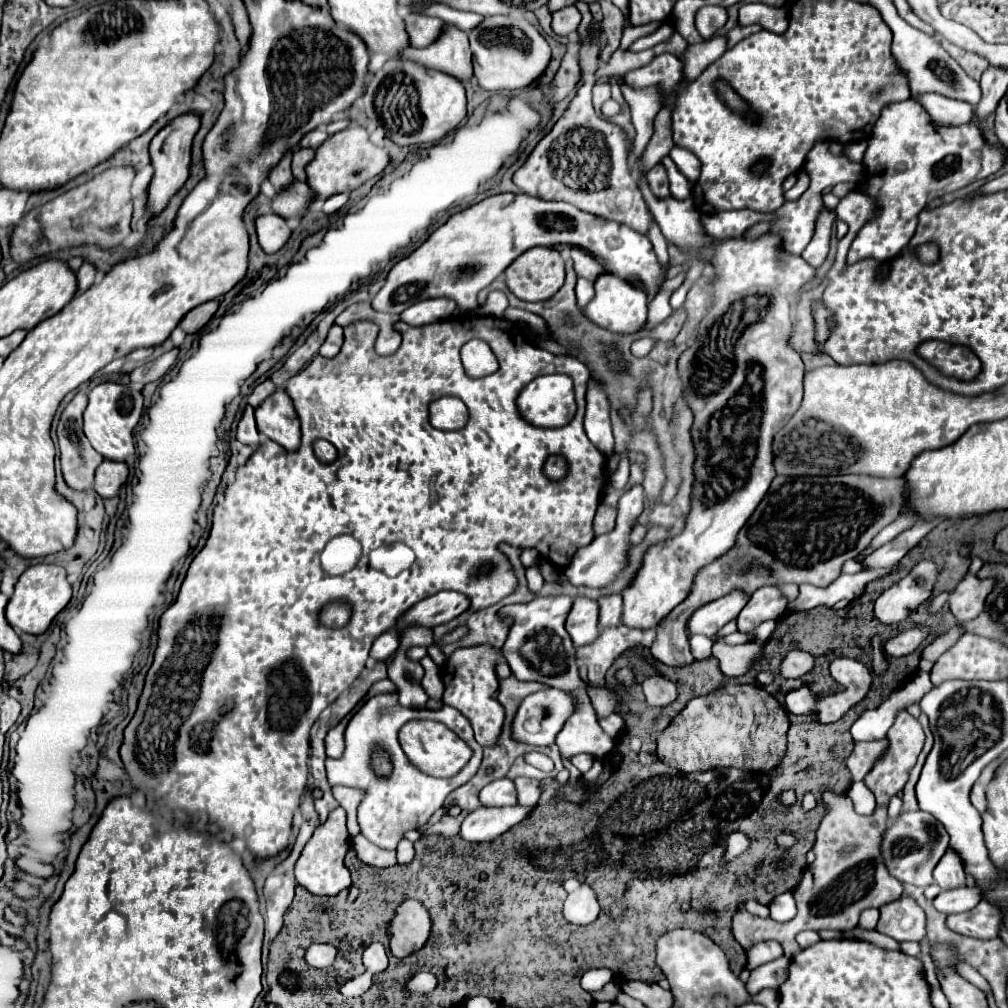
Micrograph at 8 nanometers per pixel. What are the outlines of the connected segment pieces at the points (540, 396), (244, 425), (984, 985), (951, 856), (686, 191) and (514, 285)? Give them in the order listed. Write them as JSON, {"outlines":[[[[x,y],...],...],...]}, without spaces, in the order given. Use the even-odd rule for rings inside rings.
{"outlines":[[[[565,374],[535,378],[521,390],[517,410],[535,428],[565,426],[576,413],[572,378]]],[[[247,406],[243,418],[239,420],[237,426],[237,440],[249,446],[259,446],[259,432],[257,432],[257,424],[255,424],[255,416],[253,416],[253,408]]],[[[960,962],[956,966],[956,969],[961,976],[963,976],[966,980],[977,986],[985,994],[991,993],[991,988],[988,982],[973,967],[971,967],[965,962]]],[[[947,850],[941,862],[935,866],[933,878],[941,890],[953,890],[965,886],[965,870],[961,858],[953,850]]],[[[665,156],[665,158],[661,158],[661,164],[665,166],[667,172],[671,196],[675,196],[675,198],[689,198],[689,196],[691,196],[691,184],[689,184],[687,178],[677,170],[677,166],[673,164],[673,160],[671,160],[669,156]]],[[[533,246],[505,270],[505,280],[519,300],[541,302],[563,286],[565,261],[551,246]]]]}

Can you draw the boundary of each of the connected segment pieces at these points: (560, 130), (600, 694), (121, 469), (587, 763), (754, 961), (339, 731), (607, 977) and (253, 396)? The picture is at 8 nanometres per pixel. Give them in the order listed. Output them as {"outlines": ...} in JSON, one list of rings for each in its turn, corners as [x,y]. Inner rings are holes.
{"outlines":[[[[593,80],[581,84],[561,120],[513,174],[513,182],[529,196],[569,202],[583,212],[647,234],[653,216],[643,202],[637,182],[627,166],[627,136],[623,136],[623,130],[615,128],[615,124],[609,124],[595,114],[591,104],[591,88]]],[[[589,688],[589,696],[591,696],[591,702],[595,704],[597,718],[603,718],[603,716],[613,714],[613,712],[615,712],[615,708],[617,708],[617,704],[619,704],[619,698],[617,698],[615,690]]],[[[103,460],[101,466],[97,468],[93,488],[95,488],[95,492],[99,492],[99,496],[113,498],[113,496],[117,496],[119,488],[125,484],[127,474],[129,474],[129,468],[125,462]]],[[[577,754],[577,756],[571,758],[571,762],[579,772],[587,772],[591,768],[591,764],[593,764],[593,756],[591,754]]],[[[763,942],[763,944],[757,944],[755,948],[749,948],[747,950],[747,968],[753,970],[761,964],[767,964],[769,960],[775,960],[783,954],[783,948],[779,948],[779,944],[775,942]]],[[[347,718],[341,720],[339,726],[335,726],[327,738],[325,738],[325,748],[327,748],[327,756],[329,758],[341,758],[343,756],[343,750],[345,750],[345,742],[343,742],[343,734],[345,734],[345,728],[347,728]]],[[[595,968],[595,970],[589,970],[589,972],[583,974],[581,988],[585,992],[595,992],[595,990],[601,990],[611,980],[613,980],[613,972],[611,970],[607,970],[607,968]]],[[[265,380],[265,382],[261,382],[251,394],[249,394],[249,398],[247,398],[247,402],[253,406],[253,408],[257,408],[267,396],[271,396],[271,392],[275,392],[277,388],[275,388],[275,384],[271,382],[271,380]]]]}

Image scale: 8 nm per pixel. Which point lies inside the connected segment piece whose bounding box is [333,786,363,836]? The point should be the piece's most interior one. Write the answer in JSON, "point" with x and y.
{"point":[349,798]}

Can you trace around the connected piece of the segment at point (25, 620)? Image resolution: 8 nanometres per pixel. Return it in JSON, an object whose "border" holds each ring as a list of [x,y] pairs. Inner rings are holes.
{"border":[[[35,564],[27,568],[21,574],[19,582],[15,584],[15,592],[5,608],[5,616],[7,622],[19,632],[43,634],[49,628],[51,620],[67,606],[69,600],[71,600],[71,584],[67,582],[65,568],[57,564]]]}

